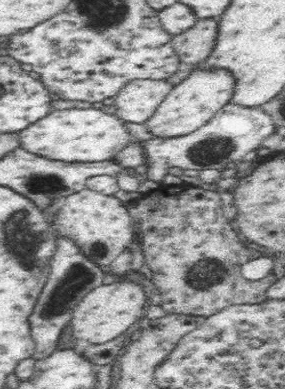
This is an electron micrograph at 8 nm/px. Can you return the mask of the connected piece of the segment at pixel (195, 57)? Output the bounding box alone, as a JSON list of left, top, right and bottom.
[171,17,219,63]

